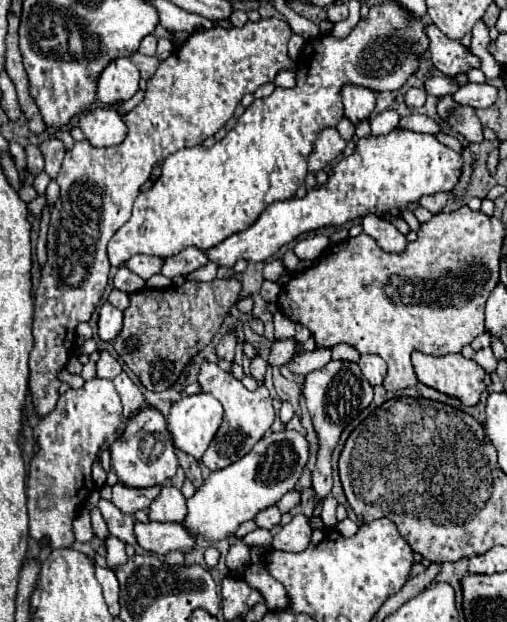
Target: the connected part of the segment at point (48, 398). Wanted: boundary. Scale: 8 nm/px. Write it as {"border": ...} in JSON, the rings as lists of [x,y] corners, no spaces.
{"border":[[[267,18],[259,22],[247,22],[243,28],[213,28],[207,32],[195,32],[187,42],[175,50],[161,66],[155,76],[147,82],[147,92],[143,102],[123,116],[127,124],[127,138],[119,146],[93,148],[89,142],[75,142],[73,150],[67,150],[57,184],[61,186],[61,196],[53,204],[51,224],[47,236],[47,262],[41,270],[41,282],[35,290],[35,322],[33,338],[35,346],[29,358],[29,392],[35,412],[43,418],[47,416],[59,398],[59,372],[65,370],[69,354],[75,344],[75,328],[81,322],[89,322],[91,314],[97,310],[101,294],[109,280],[109,258],[107,242],[111,236],[131,218],[133,202],[139,196],[139,188],[149,180],[153,166],[181,148],[199,146],[205,138],[213,136],[225,122],[233,116],[237,104],[247,92],[255,92],[259,86],[273,82],[283,70],[295,72],[297,64],[287,54],[287,42],[291,38],[291,28],[279,18]]]}

